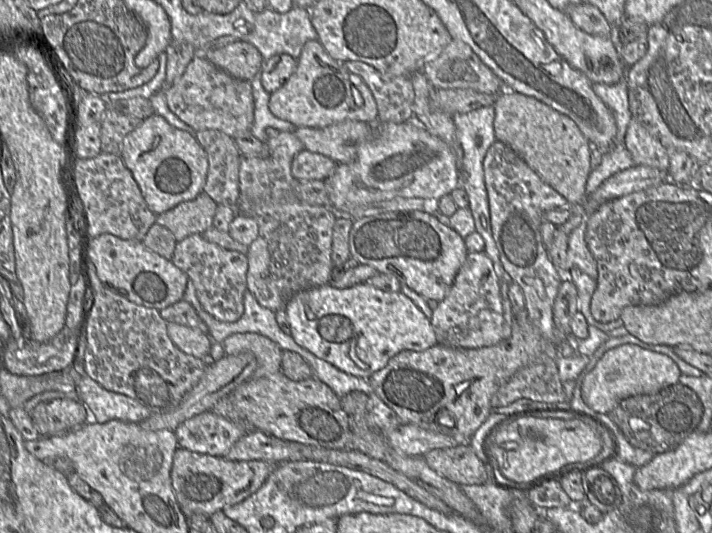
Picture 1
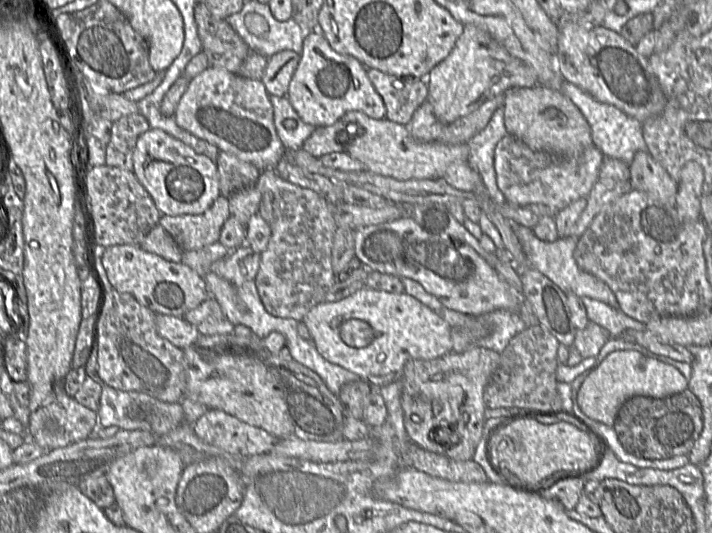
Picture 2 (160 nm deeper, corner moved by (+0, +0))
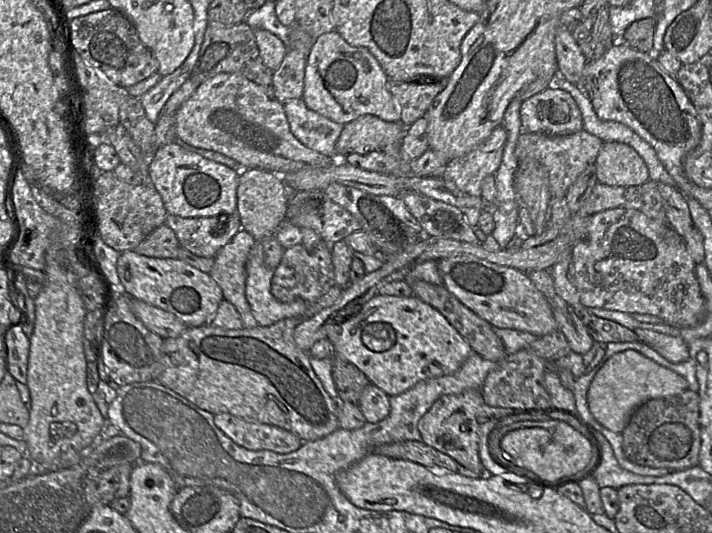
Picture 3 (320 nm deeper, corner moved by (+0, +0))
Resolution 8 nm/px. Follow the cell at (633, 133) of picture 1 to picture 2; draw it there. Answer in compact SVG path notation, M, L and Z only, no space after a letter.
M647 150L636 152L629 168L633 189L644 191L651 197L657 198L668 205L676 205L677 183Z

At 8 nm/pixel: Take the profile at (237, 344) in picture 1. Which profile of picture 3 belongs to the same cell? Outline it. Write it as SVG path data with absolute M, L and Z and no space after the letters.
M243 229L239 230L233 238L218 251L214 258L213 267L209 272L210 277L221 288L223 298L230 302L240 314L244 328L254 328L258 325L245 296L247 278L246 263L252 247L258 241L261 240L255 240Z

